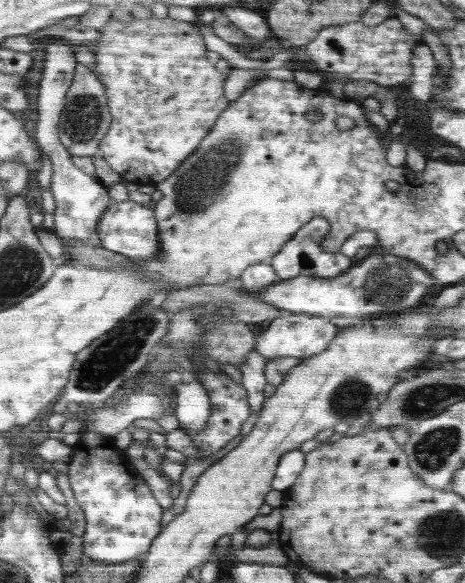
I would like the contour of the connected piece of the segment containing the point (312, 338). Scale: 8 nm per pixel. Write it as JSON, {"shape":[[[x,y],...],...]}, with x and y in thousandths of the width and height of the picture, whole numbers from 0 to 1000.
{"shape":[[[617,535],[604,545],[591,545],[574,566],[553,576],[551,604],[557,604],[572,621],[602,612],[656,616],[688,607],[727,576],[729,563],[712,556],[708,547],[710,544],[699,542]]]}

